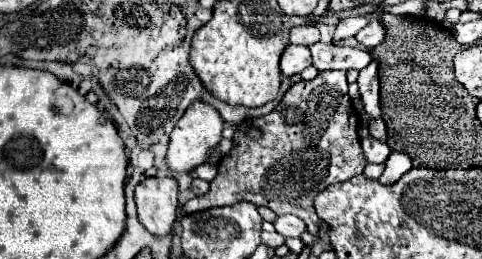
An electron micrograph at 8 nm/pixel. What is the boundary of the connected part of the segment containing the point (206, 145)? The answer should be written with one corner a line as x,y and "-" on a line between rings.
202,101
192,103
186,109
186,113
182,115
182,119
178,121
178,125
174,127
172,135
170,135
170,145
168,145
168,153
166,153
166,165
176,173
190,173
198,165
208,163
212,149
218,147
218,143
222,141
222,129
224,129
224,121
216,113
214,107
210,107
210,105
202,103

